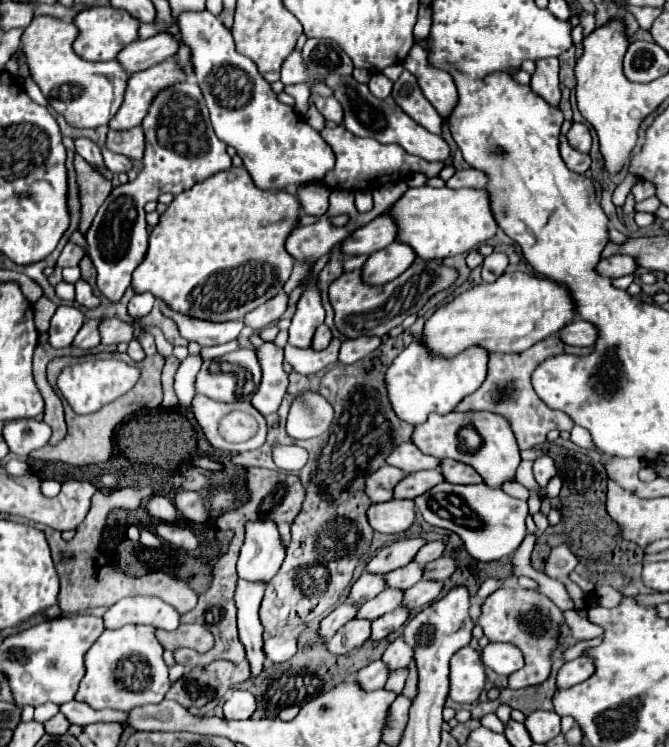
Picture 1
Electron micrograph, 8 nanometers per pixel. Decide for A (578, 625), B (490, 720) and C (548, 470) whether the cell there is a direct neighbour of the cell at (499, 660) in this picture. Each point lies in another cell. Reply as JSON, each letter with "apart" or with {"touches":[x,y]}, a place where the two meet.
{"A":"apart","B":"apart","C":"apart"}

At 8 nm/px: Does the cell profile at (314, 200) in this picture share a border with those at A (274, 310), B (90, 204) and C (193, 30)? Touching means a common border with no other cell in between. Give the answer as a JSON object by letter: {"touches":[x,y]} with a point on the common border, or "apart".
{"A":"apart","B":"apart","C":{"touches":[307,183]}}

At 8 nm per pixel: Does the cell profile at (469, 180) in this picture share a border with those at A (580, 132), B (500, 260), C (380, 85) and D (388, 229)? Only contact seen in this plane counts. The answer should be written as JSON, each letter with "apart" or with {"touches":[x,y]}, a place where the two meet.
{"A":"apart","B":"apart","C":"apart","D":"apart"}

